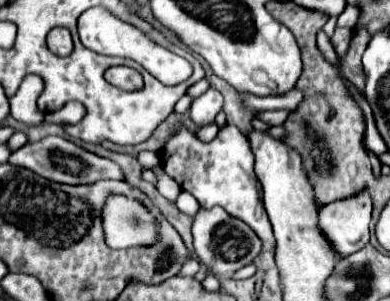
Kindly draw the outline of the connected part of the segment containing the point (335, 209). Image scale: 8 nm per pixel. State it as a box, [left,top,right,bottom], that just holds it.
[318,191,372,257]

